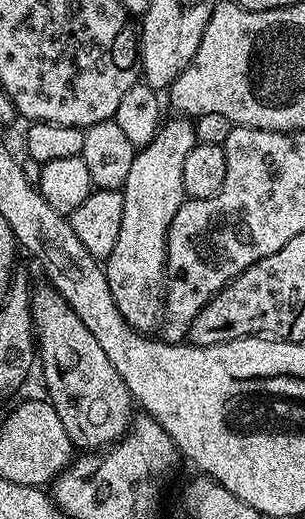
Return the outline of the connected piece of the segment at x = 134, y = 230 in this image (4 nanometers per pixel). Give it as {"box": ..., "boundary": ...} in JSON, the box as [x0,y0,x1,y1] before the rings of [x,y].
{"box":[103,115,198,335],"boundary":[[[173,115],[170,116],[170,118],[169,122],[166,120],[164,124],[160,126],[157,134],[154,135],[148,145],[142,145],[136,150],[133,162],[131,163],[131,169],[127,174],[127,179],[119,190],[121,198],[123,199],[123,223],[119,223],[119,239],[115,239],[115,247],[111,247],[111,255],[104,258],[103,261],[103,268],[107,275],[109,290],[115,299],[115,307],[119,311],[119,315],[123,315],[123,319],[131,328],[144,335],[152,334],[163,320],[165,311],[165,244],[167,243],[169,228],[171,227],[171,219],[175,219],[175,211],[179,211],[181,204],[187,200],[185,192],[183,191],[183,162],[186,161],[187,154],[198,145],[197,136],[193,130],[194,122],[190,120],[190,118],[184,115]]]}

